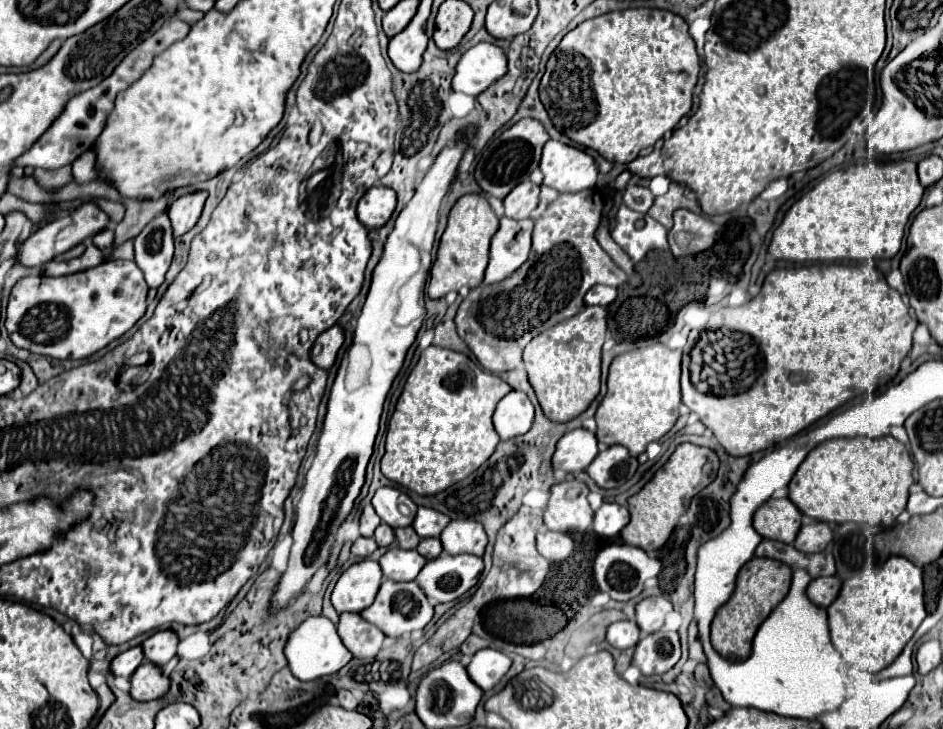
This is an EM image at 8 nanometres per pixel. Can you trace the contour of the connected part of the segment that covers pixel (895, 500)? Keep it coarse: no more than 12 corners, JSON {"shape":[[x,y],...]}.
{"shape":[[895,437],[819,443],[789,483],[817,521],[891,525],[914,463]]}

